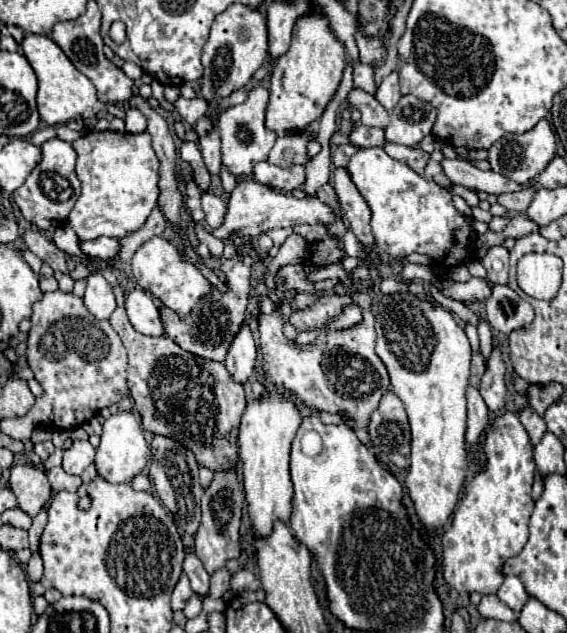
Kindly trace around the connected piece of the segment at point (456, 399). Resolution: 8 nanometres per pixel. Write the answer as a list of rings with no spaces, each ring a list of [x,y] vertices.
[[[408,292],[382,296],[374,306],[378,318],[376,354],[388,368],[392,392],[404,402],[412,430],[410,468],[404,486],[414,500],[420,522],[430,530],[446,524],[466,480],[466,388],[470,378],[470,342],[454,316]]]

